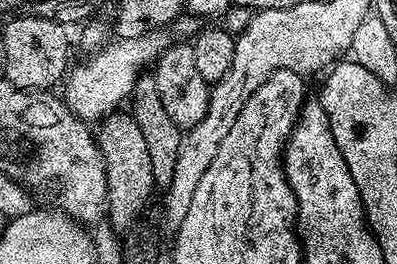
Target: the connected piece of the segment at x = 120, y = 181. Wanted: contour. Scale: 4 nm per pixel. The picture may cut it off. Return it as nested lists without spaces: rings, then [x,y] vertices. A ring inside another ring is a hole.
[[[114,111],[100,122],[99,128],[101,130],[96,130],[95,140],[101,149],[105,174],[109,180],[107,221],[115,228],[121,229],[120,231],[128,231],[140,222],[137,220],[140,219],[153,189],[155,190],[151,155],[147,151],[147,143],[143,140],[143,131],[139,131],[139,123],[135,123],[132,112]]]

